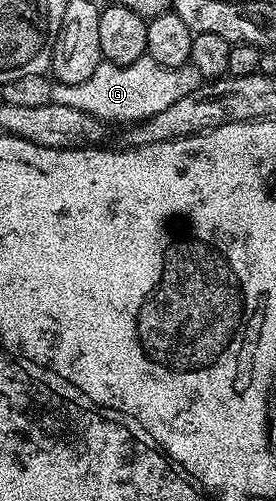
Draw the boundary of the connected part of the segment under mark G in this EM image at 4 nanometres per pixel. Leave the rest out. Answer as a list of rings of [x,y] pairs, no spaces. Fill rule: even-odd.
[[[147,56],[136,59],[136,63],[128,63],[127,65],[114,65],[110,61],[103,60],[96,67],[96,71],[92,71],[92,76],[84,79],[84,83],[76,83],[75,85],[55,83],[52,87],[52,101],[64,103],[64,107],[76,107],[76,111],[88,111],[88,115],[96,115],[107,123],[113,123],[113,121],[133,123],[143,121],[160,111],[164,111],[164,107],[169,107],[175,103],[176,99],[181,99],[189,92],[196,91],[202,84],[204,84],[204,79],[200,75],[200,71],[196,71],[196,67],[192,64],[169,69],[168,67],[160,67],[160,63],[156,63]]]

